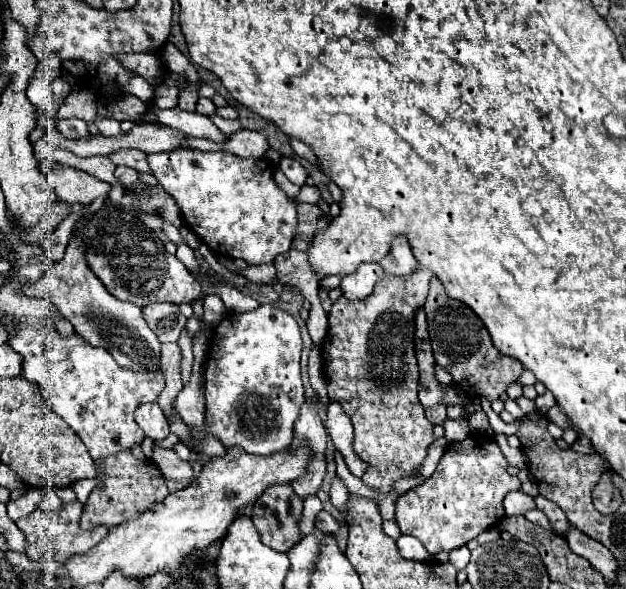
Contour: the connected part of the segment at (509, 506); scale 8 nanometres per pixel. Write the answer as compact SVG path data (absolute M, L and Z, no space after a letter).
M514 491L514 493L508 493L506 499L504 499L504 509L506 509L506 515L524 515L526 511L534 509L536 503L530 495L526 495L524 491Z

